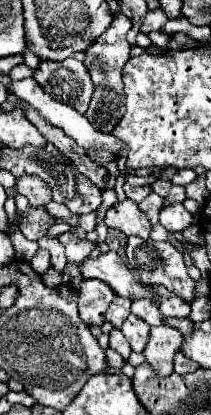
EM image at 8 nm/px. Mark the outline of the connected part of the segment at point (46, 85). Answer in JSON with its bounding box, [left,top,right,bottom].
[34,60,94,114]

